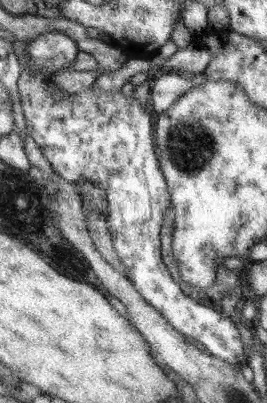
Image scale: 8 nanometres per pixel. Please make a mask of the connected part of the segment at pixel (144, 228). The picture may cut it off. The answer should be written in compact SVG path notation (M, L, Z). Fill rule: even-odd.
M62 31L43 33L35 40L25 43L29 61L35 65L36 71L22 69L18 79L28 135L35 140L43 155L53 166L55 173L61 178L74 183L79 180L88 180L91 184L106 189L108 208L102 214L109 224L115 251L128 271L128 275L125 277L134 283L143 299L158 309L179 333L186 335L192 341L199 341L207 349L207 353L222 358L231 365L237 365L241 369L247 364L247 361L245 361L246 349L238 327L230 318L223 316L219 310L197 301L183 291L180 282L171 279L172 275L169 275L169 270L163 263L161 241L159 241L161 223L163 223L165 211L169 209L169 203L172 201L169 199L170 189L167 189L166 177L163 177L162 169L159 169L160 161L155 153L153 119L149 115L149 109L146 109L146 105L142 105L134 94L126 97L121 89L115 93L98 93L98 89L90 86L80 94L70 95L65 90L58 88L51 78L53 73L65 69L65 67L69 69L70 63L75 61L81 49L73 38Z

